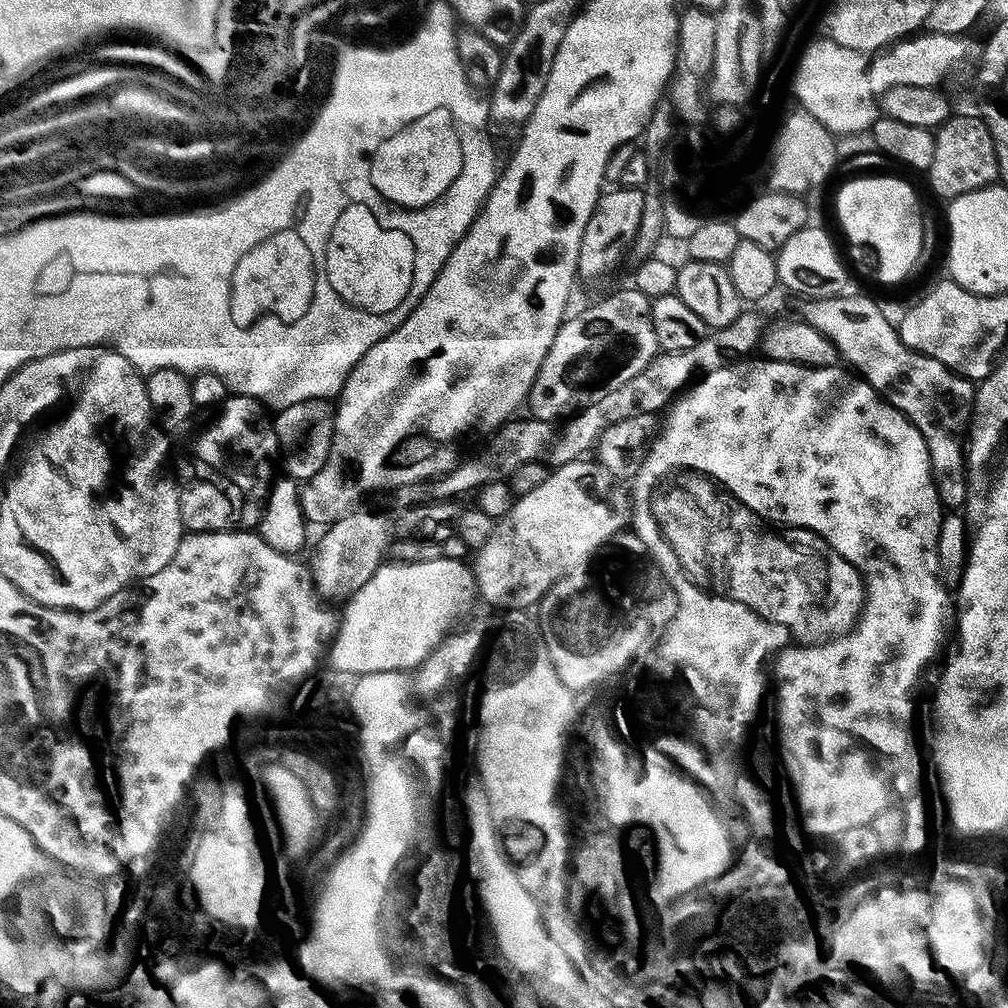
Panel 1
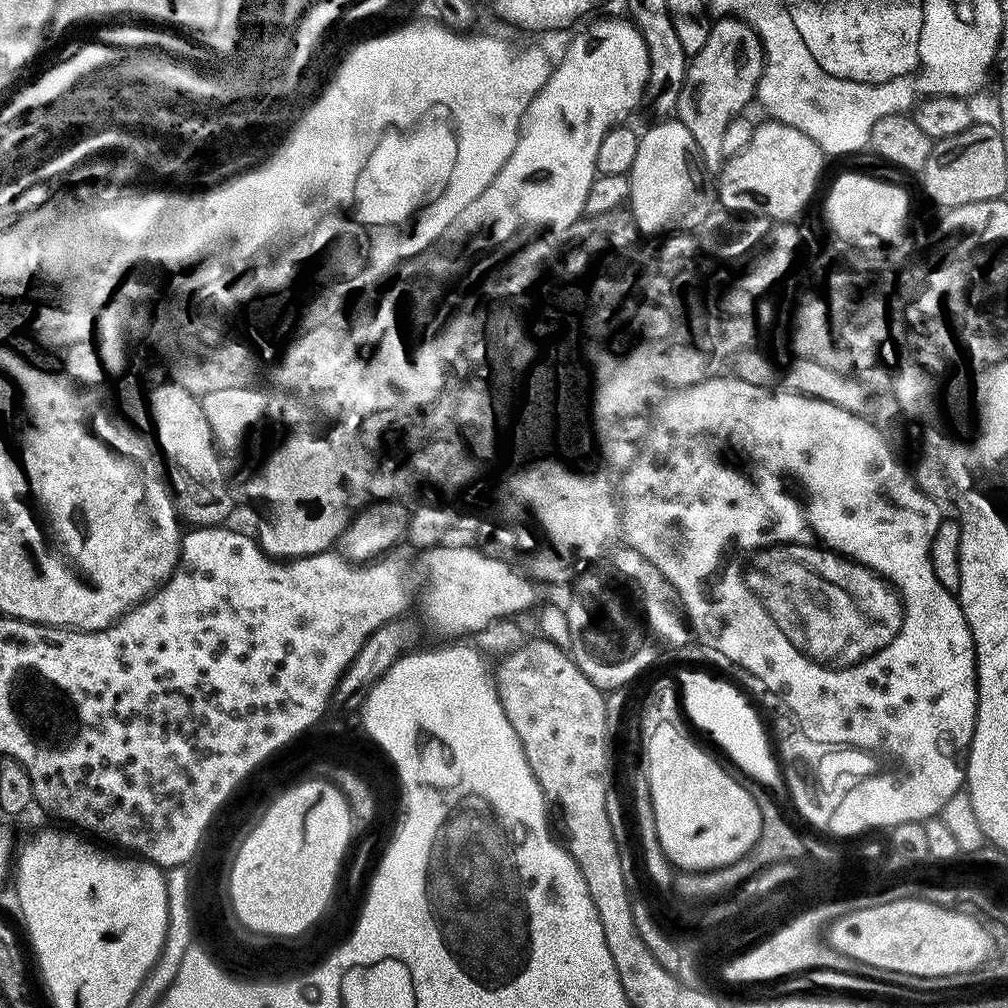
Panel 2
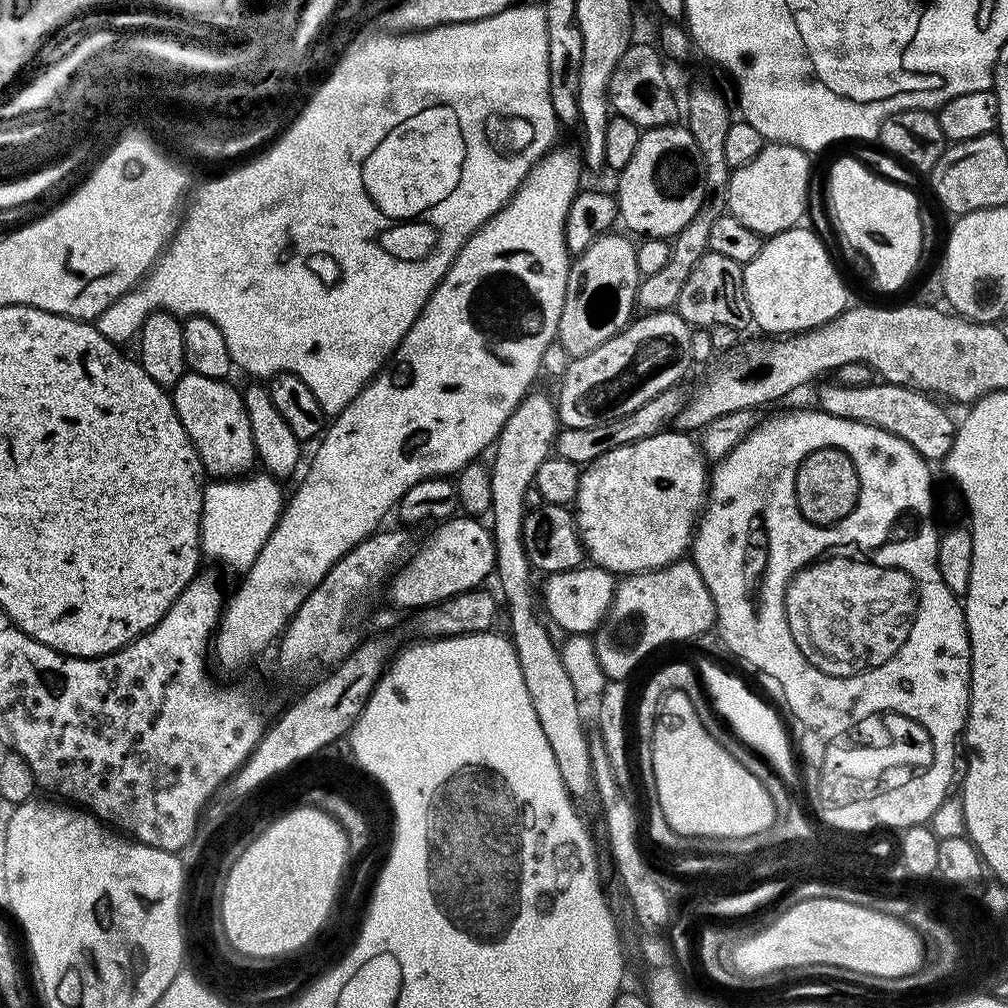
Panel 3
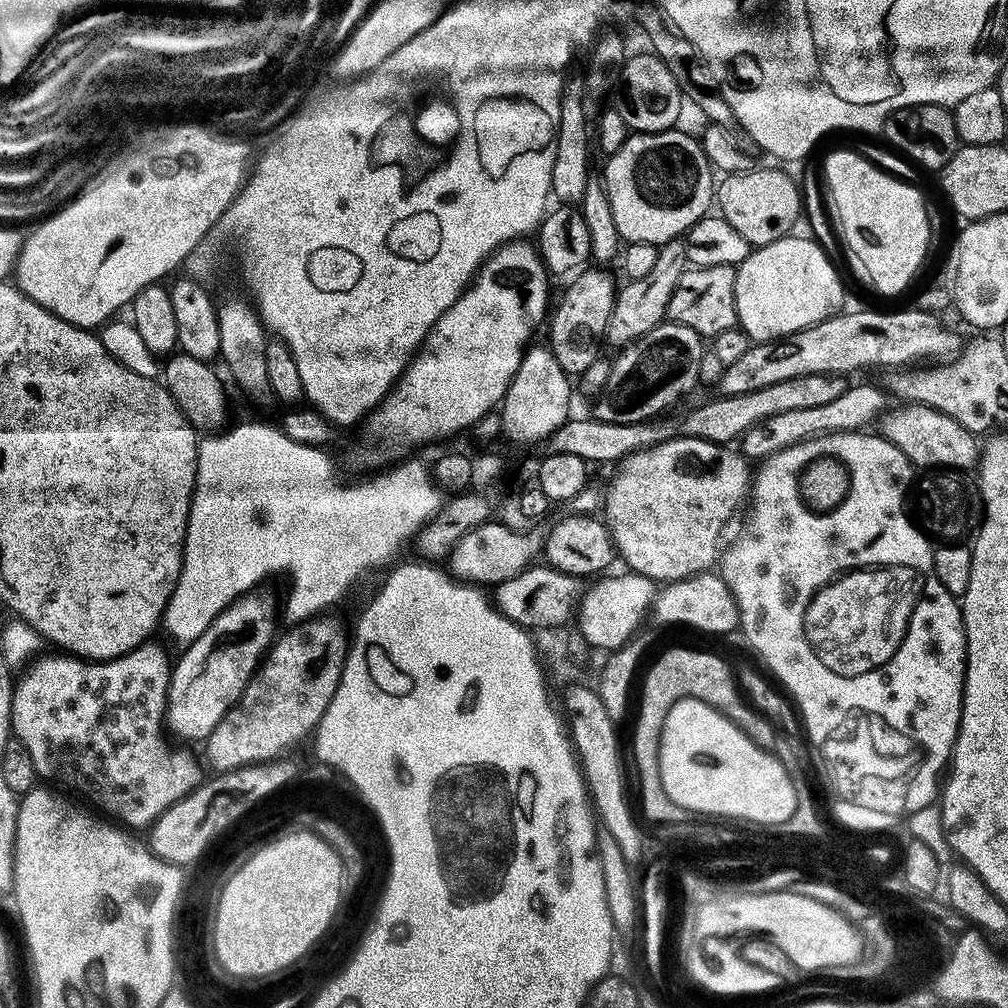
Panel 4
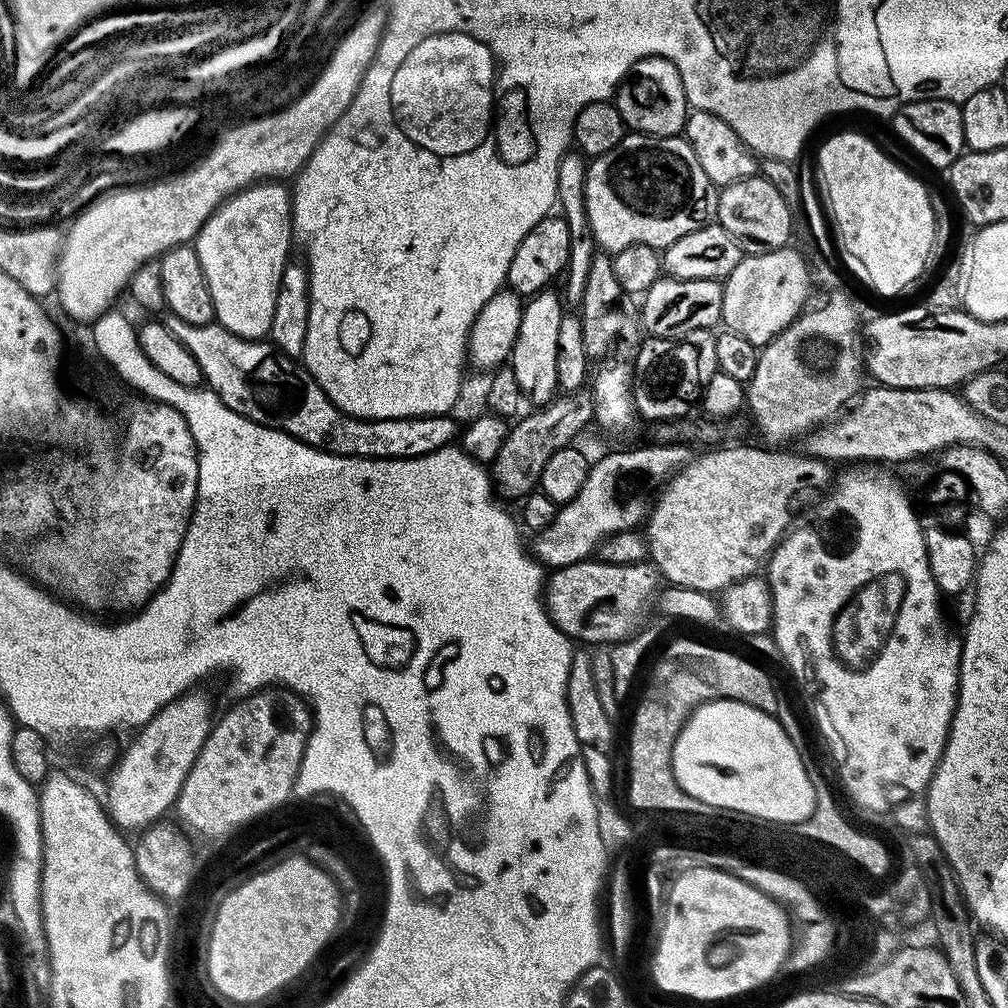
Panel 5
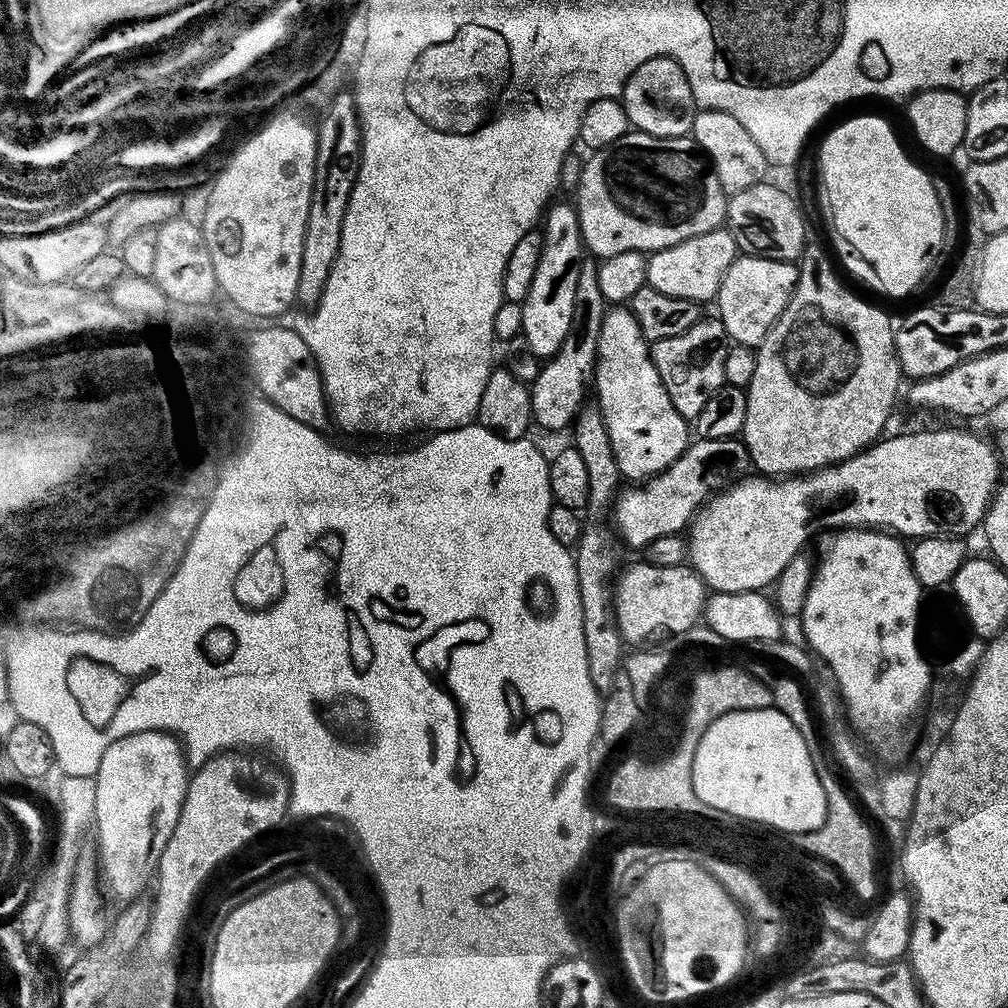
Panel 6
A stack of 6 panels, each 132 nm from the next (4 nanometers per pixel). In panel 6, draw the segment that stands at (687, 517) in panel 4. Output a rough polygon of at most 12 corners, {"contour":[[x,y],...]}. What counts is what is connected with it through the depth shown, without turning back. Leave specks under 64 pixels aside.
{"contour":[[958,428],[749,474],[686,532],[712,592],[775,585],[824,530],[967,537],[1001,479]]}

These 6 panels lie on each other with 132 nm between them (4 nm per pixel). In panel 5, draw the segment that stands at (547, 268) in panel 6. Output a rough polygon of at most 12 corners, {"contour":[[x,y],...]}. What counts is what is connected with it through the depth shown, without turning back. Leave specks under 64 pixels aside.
{"contour":[[545,290],[524,304],[510,357],[536,406],[558,392],[566,308]]}

